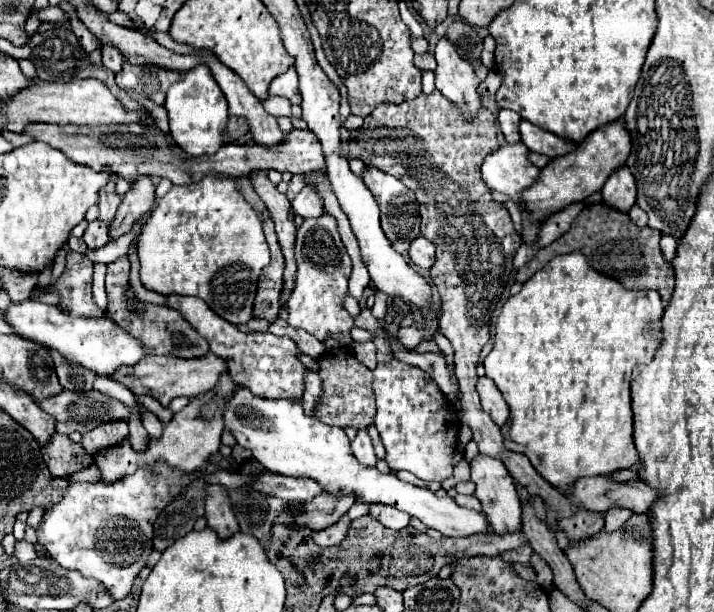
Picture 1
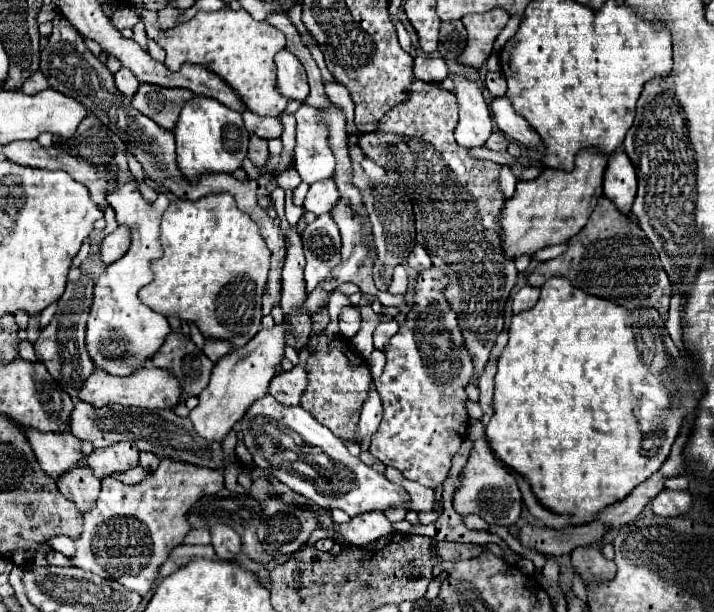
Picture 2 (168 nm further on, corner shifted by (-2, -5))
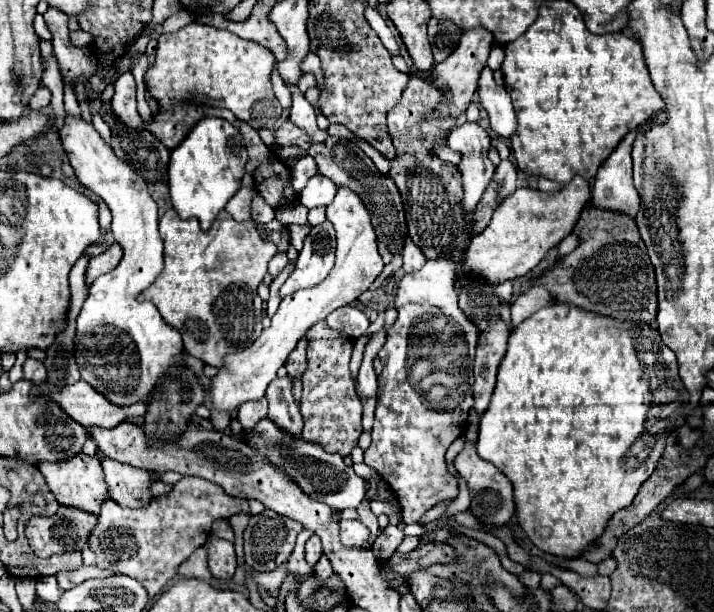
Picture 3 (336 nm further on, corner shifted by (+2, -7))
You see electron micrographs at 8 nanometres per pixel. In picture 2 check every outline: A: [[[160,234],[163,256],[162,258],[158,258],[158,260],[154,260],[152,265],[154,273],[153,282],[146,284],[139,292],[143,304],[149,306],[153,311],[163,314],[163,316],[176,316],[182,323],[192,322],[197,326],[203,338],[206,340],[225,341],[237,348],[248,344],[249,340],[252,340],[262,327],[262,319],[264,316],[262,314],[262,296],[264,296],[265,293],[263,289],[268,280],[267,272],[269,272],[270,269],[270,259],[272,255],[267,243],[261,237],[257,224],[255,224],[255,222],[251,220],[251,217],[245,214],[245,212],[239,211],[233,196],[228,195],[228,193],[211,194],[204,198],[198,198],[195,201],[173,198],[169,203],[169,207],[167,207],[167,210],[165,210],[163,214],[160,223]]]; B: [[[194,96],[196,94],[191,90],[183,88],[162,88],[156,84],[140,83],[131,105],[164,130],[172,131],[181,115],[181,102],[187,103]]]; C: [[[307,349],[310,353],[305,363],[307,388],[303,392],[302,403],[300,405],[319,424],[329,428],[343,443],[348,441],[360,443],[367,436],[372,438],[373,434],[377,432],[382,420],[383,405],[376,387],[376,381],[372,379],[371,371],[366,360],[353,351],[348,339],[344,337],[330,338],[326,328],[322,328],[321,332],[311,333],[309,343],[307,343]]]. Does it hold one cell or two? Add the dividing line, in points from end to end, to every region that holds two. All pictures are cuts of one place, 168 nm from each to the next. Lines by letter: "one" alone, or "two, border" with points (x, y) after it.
A: one
B: one
C: two, border (372, 379), (367, 384), (367, 397), (361, 404), (357, 422), (357, 438), (360, 441)

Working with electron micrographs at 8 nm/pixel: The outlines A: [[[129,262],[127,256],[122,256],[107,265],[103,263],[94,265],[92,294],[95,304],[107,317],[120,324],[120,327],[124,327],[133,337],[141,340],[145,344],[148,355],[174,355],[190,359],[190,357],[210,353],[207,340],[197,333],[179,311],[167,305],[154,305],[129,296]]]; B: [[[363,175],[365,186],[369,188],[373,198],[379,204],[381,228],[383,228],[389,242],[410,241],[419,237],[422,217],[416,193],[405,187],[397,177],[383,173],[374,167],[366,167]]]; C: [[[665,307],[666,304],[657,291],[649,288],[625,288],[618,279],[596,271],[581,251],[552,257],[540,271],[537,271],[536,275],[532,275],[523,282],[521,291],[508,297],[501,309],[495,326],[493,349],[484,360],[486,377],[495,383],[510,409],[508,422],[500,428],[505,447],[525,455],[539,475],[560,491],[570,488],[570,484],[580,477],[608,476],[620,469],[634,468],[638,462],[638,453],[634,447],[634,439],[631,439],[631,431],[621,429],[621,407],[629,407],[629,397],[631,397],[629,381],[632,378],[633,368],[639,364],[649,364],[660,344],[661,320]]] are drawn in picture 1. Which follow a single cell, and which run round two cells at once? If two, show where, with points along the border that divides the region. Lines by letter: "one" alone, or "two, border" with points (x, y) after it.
A: two, border (106, 265), (104, 283), (107, 303), (104, 312)
B: one
C: one

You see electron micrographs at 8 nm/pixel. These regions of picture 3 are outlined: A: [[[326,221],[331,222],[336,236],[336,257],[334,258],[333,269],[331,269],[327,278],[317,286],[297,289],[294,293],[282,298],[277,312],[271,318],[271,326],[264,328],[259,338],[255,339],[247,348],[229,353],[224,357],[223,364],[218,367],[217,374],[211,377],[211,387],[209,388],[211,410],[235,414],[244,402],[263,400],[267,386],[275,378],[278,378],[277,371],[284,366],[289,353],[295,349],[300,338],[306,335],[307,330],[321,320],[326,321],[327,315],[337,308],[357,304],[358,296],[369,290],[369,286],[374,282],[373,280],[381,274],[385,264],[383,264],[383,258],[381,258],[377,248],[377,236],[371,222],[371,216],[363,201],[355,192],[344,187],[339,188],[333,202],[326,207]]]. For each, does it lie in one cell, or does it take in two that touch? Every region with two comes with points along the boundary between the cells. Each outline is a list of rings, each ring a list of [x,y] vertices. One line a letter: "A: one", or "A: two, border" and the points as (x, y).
A: one

